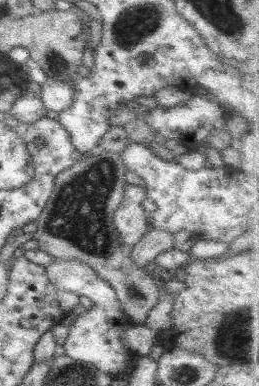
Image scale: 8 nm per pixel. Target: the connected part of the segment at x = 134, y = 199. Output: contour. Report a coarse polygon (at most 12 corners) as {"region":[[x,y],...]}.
{"region":[[126,183],[114,213],[125,246],[137,244],[151,228],[141,206],[146,190]]}

